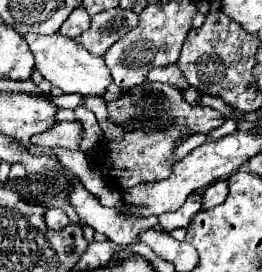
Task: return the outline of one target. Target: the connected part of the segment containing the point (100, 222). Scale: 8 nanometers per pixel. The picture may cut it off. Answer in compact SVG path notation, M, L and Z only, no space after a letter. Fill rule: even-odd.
M78 180L70 194L70 202L76 208L76 212L84 224L92 226L96 232L102 232L104 236L108 236L112 242L116 242L120 246L134 244L138 240L140 230L160 228L156 216L134 218L134 216L118 214L114 208L100 206L98 198L92 196Z

